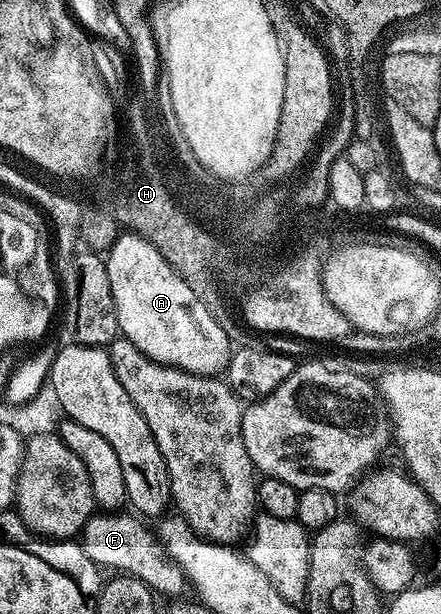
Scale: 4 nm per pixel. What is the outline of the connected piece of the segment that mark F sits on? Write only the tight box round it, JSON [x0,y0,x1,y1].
[81,510,189,597]

